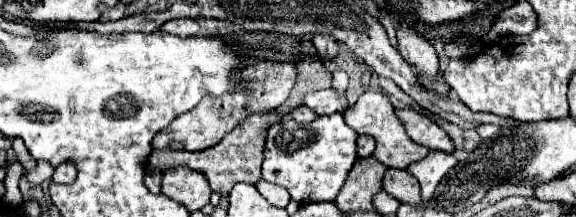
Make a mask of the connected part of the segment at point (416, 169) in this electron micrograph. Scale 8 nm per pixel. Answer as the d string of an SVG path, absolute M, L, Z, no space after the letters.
M430 150L430 154L426 158L410 164L406 168L406 172L410 172L412 176L418 178L418 182L422 186L422 194L428 196L428 194L434 194L438 182L456 164L458 164L458 160L456 160L454 154L446 154L446 152L440 152L440 150Z

